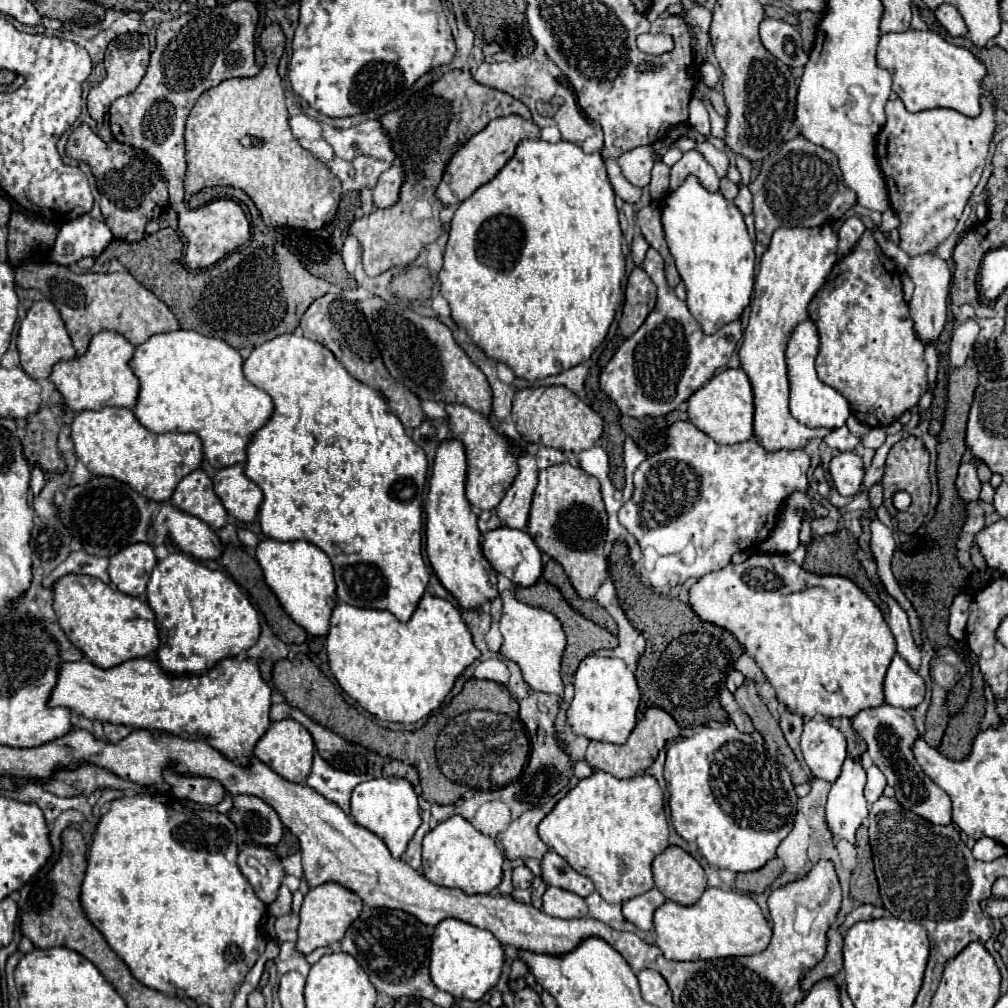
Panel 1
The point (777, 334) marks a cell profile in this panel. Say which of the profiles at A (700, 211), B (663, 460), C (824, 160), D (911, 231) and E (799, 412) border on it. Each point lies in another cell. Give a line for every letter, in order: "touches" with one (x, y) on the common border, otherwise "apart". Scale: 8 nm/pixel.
A: touches (753, 286)
B: touches (776, 449)
C: touches (793, 227)
D: apart
E: touches (788, 383)

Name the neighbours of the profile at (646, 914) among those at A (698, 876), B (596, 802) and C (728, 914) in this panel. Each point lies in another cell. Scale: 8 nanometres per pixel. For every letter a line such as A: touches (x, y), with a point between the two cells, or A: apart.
A: touches (661, 893)
B: touches (637, 895)
C: touches (653, 915)

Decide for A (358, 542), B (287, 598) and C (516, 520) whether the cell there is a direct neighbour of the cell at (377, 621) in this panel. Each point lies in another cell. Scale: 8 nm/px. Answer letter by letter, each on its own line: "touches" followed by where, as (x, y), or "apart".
A: touches (386, 610)
B: touches (330, 618)
C: apart

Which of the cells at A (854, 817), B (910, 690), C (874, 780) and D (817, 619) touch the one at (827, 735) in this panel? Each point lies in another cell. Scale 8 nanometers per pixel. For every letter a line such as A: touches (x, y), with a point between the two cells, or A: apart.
A: touches (840, 771)
B: apart
C: apart
D: touches (820, 717)

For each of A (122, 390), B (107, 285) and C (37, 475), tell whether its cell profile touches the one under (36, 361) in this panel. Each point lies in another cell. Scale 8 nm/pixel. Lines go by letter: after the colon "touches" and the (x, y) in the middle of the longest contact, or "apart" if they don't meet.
A: touches (59, 362)
B: touches (64, 323)
C: apart

